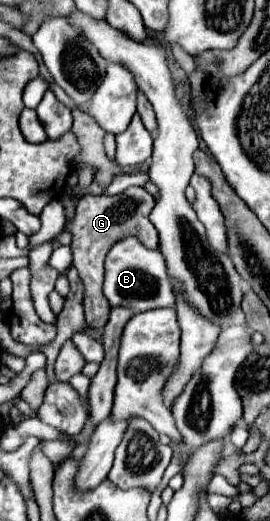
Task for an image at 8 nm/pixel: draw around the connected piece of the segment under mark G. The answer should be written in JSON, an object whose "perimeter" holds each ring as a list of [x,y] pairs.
{"perimeter":[[[131,186],[125,192],[117,194],[117,196],[93,196],[87,194],[81,200],[77,200],[77,212],[75,218],[71,222],[71,226],[67,228],[73,234],[73,266],[79,270],[79,276],[85,284],[85,318],[87,324],[93,328],[101,328],[107,322],[107,314],[111,310],[107,298],[101,292],[103,286],[103,262],[107,256],[107,250],[121,238],[133,234],[137,236],[147,248],[159,248],[159,236],[155,226],[149,220],[149,214],[155,206],[153,196],[141,188],[141,186]]]}

